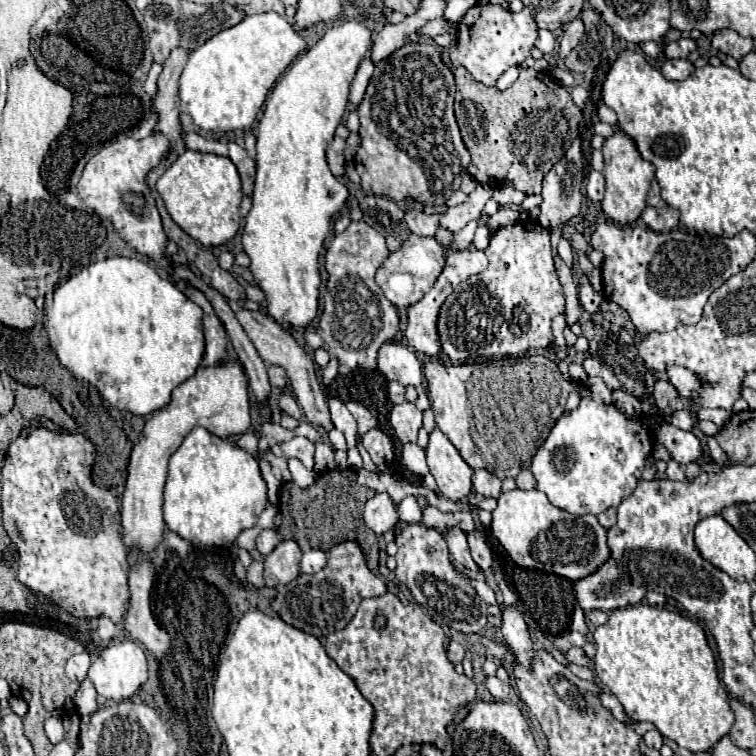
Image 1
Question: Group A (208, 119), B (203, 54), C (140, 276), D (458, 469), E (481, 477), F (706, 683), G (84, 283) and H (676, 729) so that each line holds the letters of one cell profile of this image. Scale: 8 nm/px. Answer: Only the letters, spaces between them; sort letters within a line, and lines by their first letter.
A B
C G
D
E
F H

